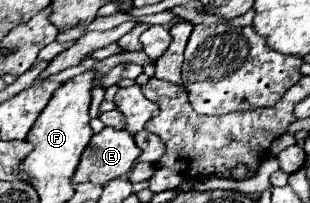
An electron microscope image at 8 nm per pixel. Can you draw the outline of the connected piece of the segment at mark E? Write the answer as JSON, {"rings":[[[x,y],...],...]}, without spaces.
{"rings":[[[105,127],[101,133],[93,135],[91,143],[83,151],[79,169],[73,175],[73,183],[107,183],[115,177],[123,177],[131,171],[139,155],[141,149],[135,145],[135,139],[127,129]]]}

